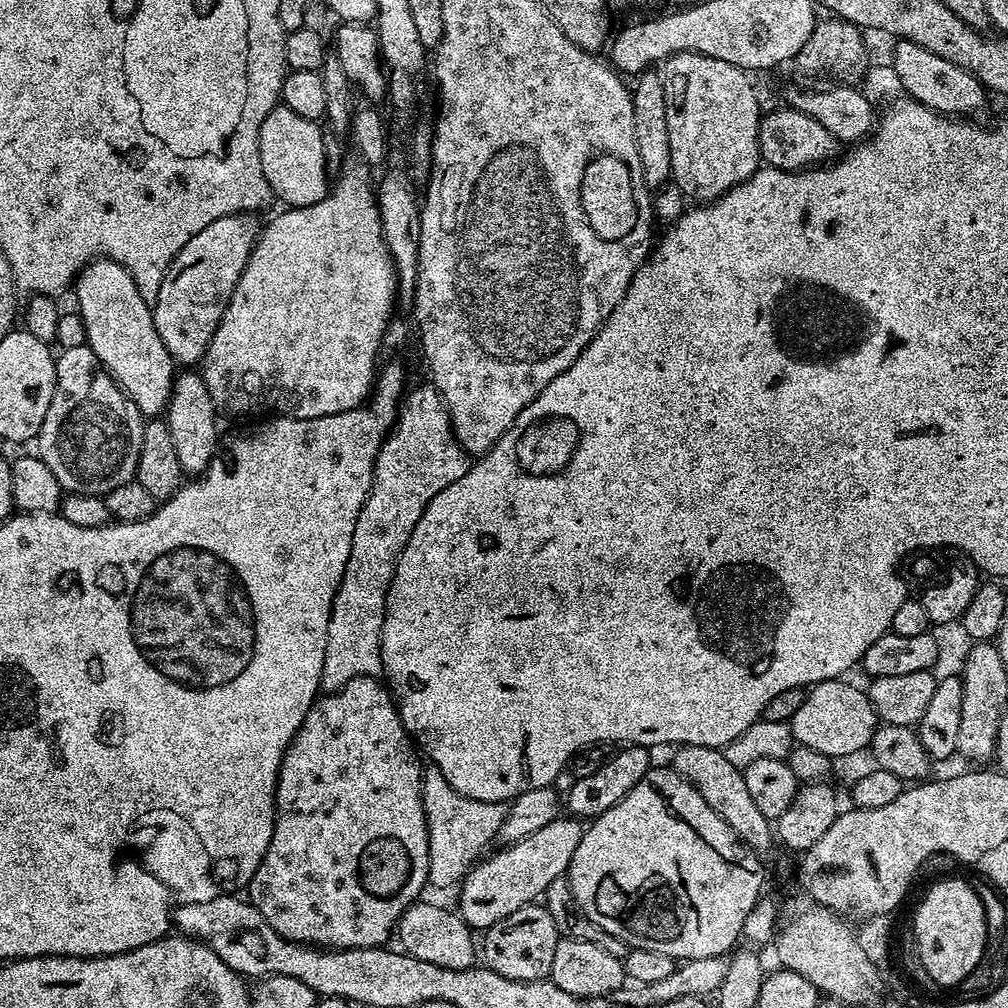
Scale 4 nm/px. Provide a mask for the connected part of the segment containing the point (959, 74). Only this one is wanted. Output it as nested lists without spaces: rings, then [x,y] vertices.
[[[900,40],[895,44],[897,46],[894,62],[892,61],[894,76],[895,79],[897,76],[901,86],[907,91],[905,93],[911,99],[944,115],[974,116],[974,113],[985,106],[988,94],[984,85],[965,68],[948,62],[909,40]]]

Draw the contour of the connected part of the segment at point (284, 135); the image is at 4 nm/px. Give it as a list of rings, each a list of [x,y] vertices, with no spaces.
[[[282,102],[270,110],[270,114],[266,114],[266,122],[262,122],[258,138],[258,154],[262,158],[262,174],[266,174],[266,182],[270,182],[273,197],[284,203],[281,205],[305,208],[314,206],[314,202],[322,202],[322,198],[328,196],[330,177],[322,146],[324,132],[320,127],[317,121],[294,114],[294,110]]]

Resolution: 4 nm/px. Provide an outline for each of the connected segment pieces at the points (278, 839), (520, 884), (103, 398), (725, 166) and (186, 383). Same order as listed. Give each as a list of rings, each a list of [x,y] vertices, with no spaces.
[[[359,676],[336,692],[321,695],[306,714],[303,726],[292,739],[280,763],[280,773],[276,775],[276,825],[270,838],[270,846],[254,870],[254,878],[246,889],[247,899],[266,918],[268,925],[282,938],[293,940],[296,944],[307,944],[335,950],[338,948],[378,948],[393,939],[394,929],[399,925],[404,911],[421,899],[420,891],[428,884],[428,863],[430,862],[430,842],[428,823],[420,797],[422,763],[417,745],[408,730],[400,721],[400,710],[392,698],[391,691],[375,676]]]
[[[561,818],[550,822],[547,826],[542,826],[542,830],[534,830],[534,834],[526,834],[526,838],[522,838],[518,842],[501,847],[501,852],[493,851],[487,858],[481,859],[479,863],[468,869],[459,885],[458,911],[460,917],[473,930],[487,930],[502,918],[514,914],[514,910],[539,901],[543,897],[544,891],[550,886],[550,882],[554,882],[554,878],[567,873],[570,862],[574,858],[574,850],[578,850],[578,842],[584,836],[584,830],[585,825],[579,819]]]
[[[83,344],[63,349],[56,356],[54,398],[50,398],[46,422],[42,422],[42,430],[37,434],[34,444],[35,447],[40,447],[40,460],[50,466],[50,471],[53,472],[54,478],[58,478],[65,493],[103,498],[110,494],[110,490],[126,486],[135,480],[145,423],[145,417],[141,416],[138,406],[134,406],[134,402],[129,400],[119,384],[109,376],[92,349]]]
[[[676,52],[670,59],[663,61],[662,79],[666,90],[666,127],[670,133],[670,166],[672,167],[671,183],[682,190],[682,194],[692,202],[711,202],[726,194],[734,186],[746,182],[761,167],[760,159],[760,121],[762,119],[762,107],[756,97],[756,88],[747,71],[738,66],[730,66],[730,62],[722,62],[722,58],[710,58],[706,54],[697,52]]]
[[[196,370],[181,372],[184,373],[181,376],[179,373],[172,381],[172,396],[168,399],[166,419],[170,439],[174,441],[174,450],[178,454],[178,466],[182,466],[185,477],[195,478],[208,469],[218,451],[218,441],[221,439],[220,432],[216,429],[218,413],[206,390],[203,375]]]

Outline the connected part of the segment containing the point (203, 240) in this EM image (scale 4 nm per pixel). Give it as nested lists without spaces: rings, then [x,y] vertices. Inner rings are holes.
[[[235,212],[226,218],[218,218],[218,222],[210,222],[210,226],[206,226],[206,230],[201,230],[199,234],[194,234],[194,238],[190,238],[190,242],[186,242],[186,246],[182,246],[182,250],[178,250],[174,262],[170,262],[170,266],[164,275],[162,290],[158,290],[158,298],[156,303],[151,305],[151,309],[154,326],[158,330],[158,338],[162,338],[162,346],[166,346],[166,350],[172,355],[172,359],[177,365],[196,366],[203,361],[206,350],[210,346],[210,338],[214,338],[214,330],[218,330],[218,326],[222,322],[222,314],[226,314],[226,306],[230,302],[230,294],[234,294],[234,286],[238,286],[238,278],[242,278],[242,270],[246,270],[246,262],[250,258],[252,248],[256,245],[257,236],[260,235],[262,224],[261,221],[258,222],[256,219],[255,215],[242,212]]]

